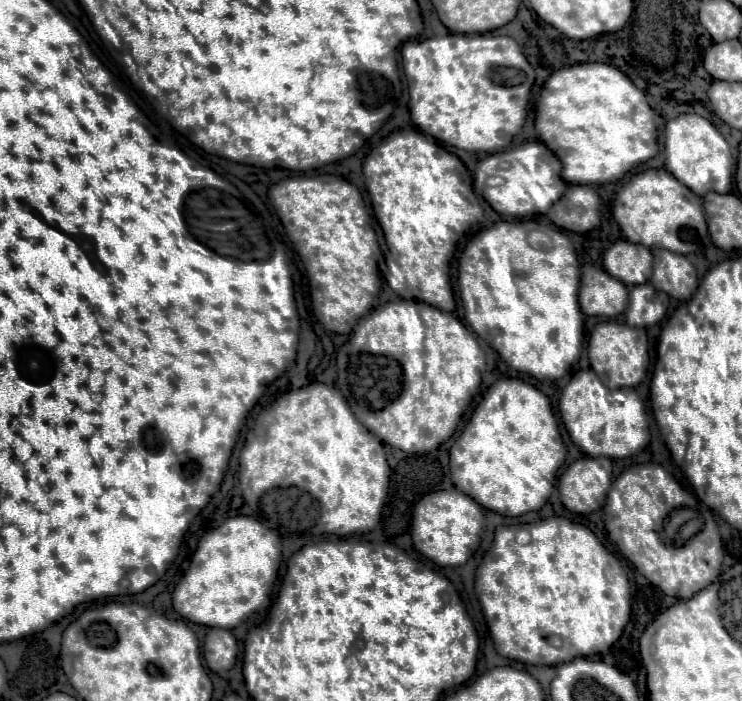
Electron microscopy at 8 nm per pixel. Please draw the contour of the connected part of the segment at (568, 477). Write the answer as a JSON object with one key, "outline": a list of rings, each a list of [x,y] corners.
{"outline":[[[583,456],[575,460],[559,478],[559,496],[567,510],[591,514],[605,502],[611,486],[611,460]]]}

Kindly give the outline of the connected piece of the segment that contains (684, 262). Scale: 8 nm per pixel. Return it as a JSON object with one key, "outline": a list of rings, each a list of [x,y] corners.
{"outline":[[[655,248],[651,252],[655,258],[651,284],[655,290],[661,290],[677,300],[689,300],[699,282],[693,264],[685,256],[663,248]]]}

